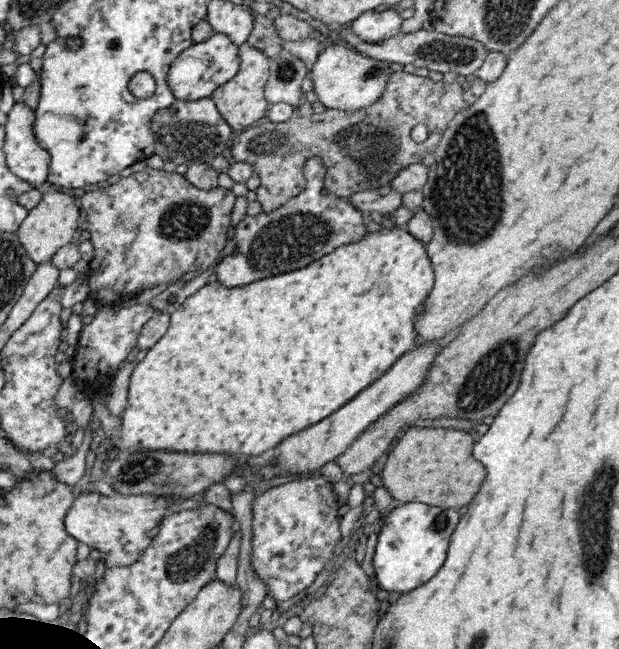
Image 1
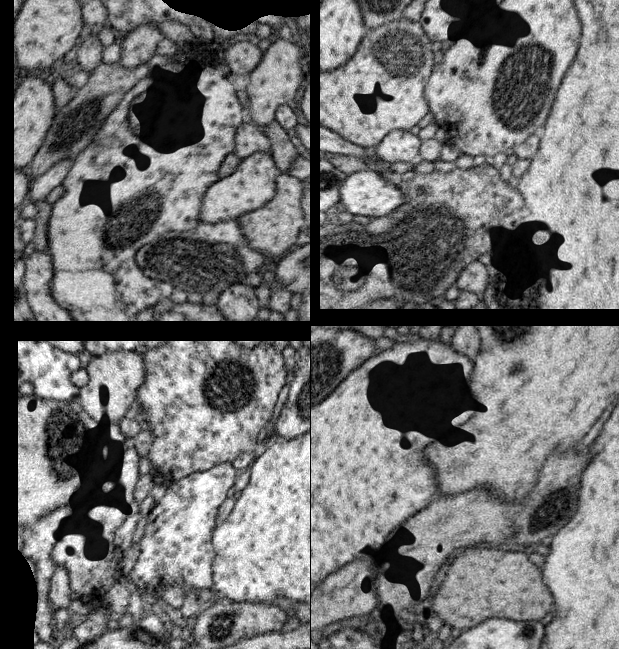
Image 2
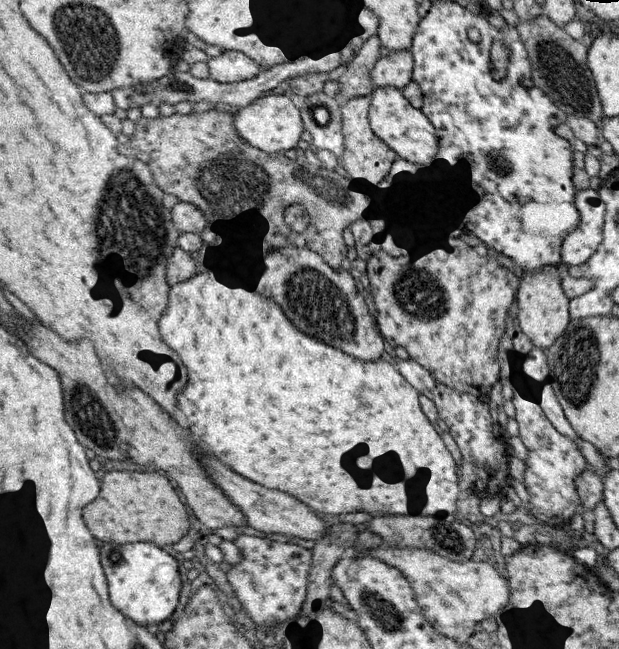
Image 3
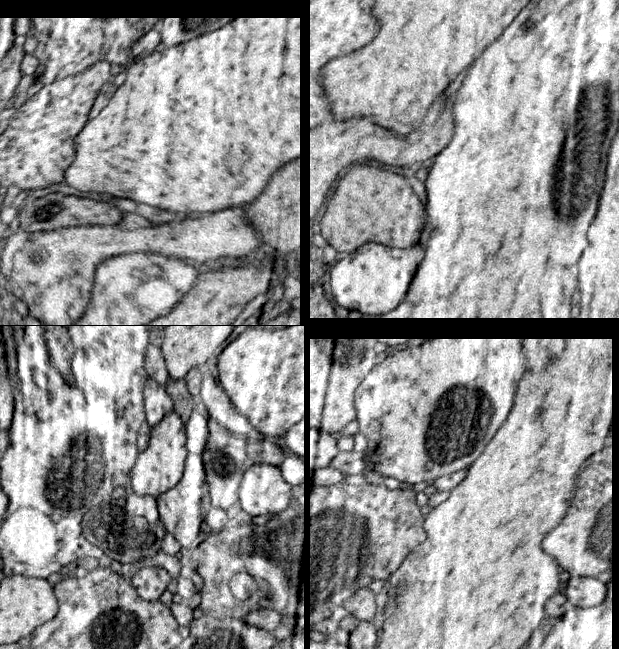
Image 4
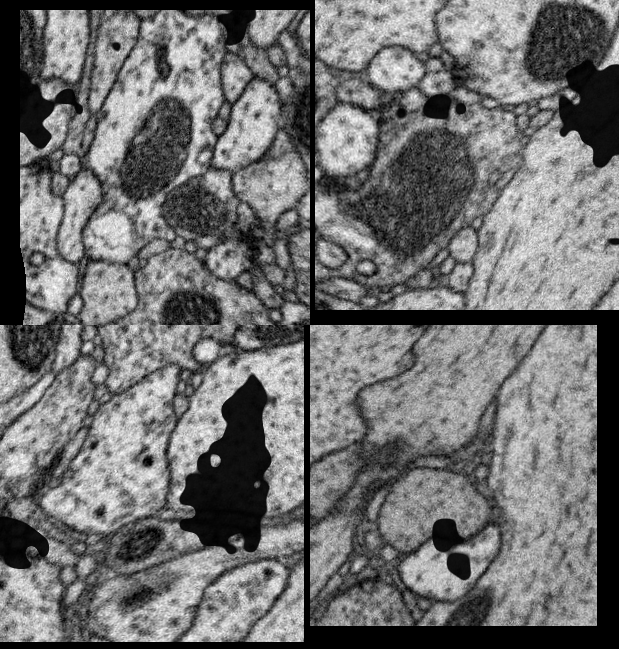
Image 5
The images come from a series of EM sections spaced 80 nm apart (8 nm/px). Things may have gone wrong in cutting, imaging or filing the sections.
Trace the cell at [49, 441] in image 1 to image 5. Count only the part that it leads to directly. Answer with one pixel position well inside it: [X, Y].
[26, 449]

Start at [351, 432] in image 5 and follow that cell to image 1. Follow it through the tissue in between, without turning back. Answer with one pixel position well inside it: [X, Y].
[240, 368]

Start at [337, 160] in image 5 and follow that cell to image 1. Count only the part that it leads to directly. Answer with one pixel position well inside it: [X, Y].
[342, 80]

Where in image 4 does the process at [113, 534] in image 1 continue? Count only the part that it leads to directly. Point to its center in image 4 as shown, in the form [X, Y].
[63, 256]

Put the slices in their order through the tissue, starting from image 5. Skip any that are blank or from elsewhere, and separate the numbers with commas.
5, 4, 2, 3, 1

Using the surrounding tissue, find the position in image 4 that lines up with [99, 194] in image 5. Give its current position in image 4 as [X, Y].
[12, 503]

